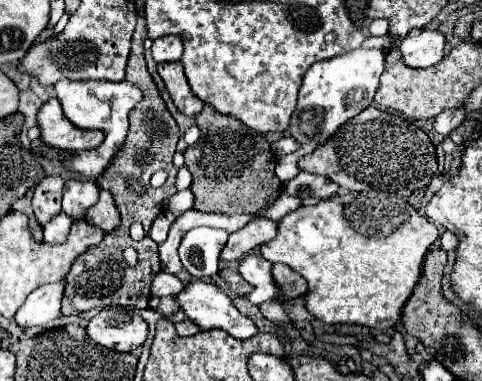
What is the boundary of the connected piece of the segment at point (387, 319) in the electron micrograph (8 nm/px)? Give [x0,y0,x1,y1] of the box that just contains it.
[260,190,438,330]

